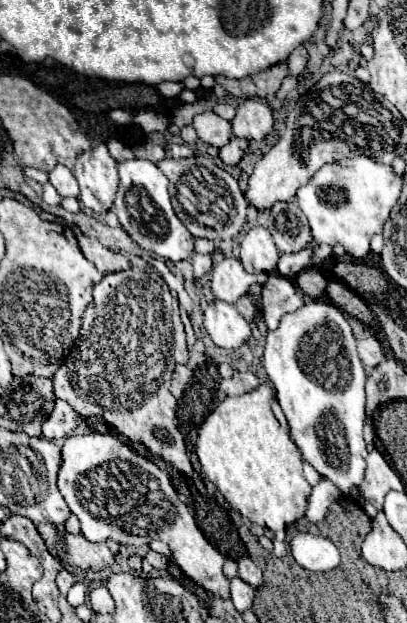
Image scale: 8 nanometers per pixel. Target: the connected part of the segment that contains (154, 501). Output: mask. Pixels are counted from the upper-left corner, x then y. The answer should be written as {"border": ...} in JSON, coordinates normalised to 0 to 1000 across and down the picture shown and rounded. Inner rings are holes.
{"border":[[[216,695],[197,701],[167,701],[152,714],[152,746],[143,756],[143,785],[167,807],[172,820],[192,830],[201,859],[216,868],[260,868],[275,865],[295,875],[364,875],[378,862],[413,872],[428,900],[437,910],[491,942],[501,942],[511,952],[541,961],[565,961],[565,942],[560,929],[545,917],[550,894],[536,881],[526,881],[511,865],[491,856],[482,846],[482,836],[462,814],[437,801],[437,791],[428,788],[413,762],[393,756],[369,737],[339,730],[314,714],[305,714],[290,701],[275,698],[246,698],[246,695]]]}

